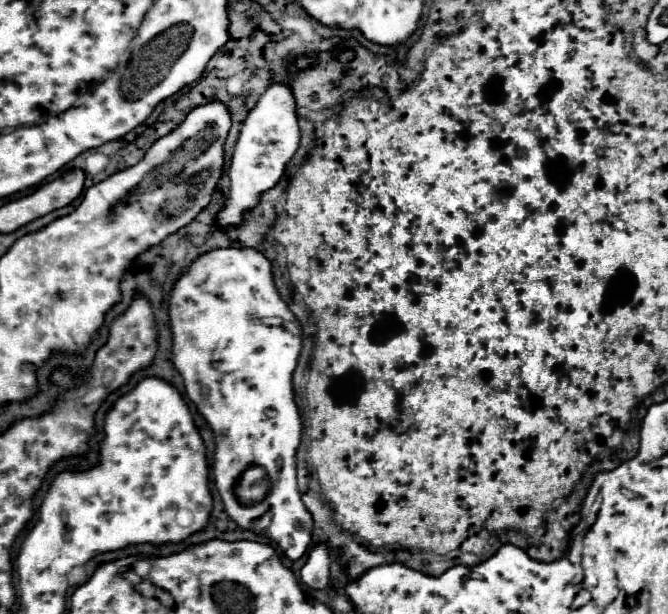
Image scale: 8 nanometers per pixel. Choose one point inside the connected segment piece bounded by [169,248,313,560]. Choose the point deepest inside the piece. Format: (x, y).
(234, 368)

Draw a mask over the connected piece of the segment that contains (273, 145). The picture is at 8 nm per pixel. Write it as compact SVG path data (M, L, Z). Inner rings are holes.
M285 82L271 84L259 98L255 108L249 112L247 120L243 122L239 140L235 144L229 168L231 194L221 214L217 214L217 224L221 228L227 228L229 224L239 224L243 214L257 204L261 192L277 184L287 162L293 158L297 146L299 146L299 124L297 124L297 104L293 90Z

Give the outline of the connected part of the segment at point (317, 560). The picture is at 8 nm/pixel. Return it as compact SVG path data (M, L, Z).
M319 544L309 552L307 564L301 568L301 580L309 588L325 588L329 582L329 554L327 546Z

